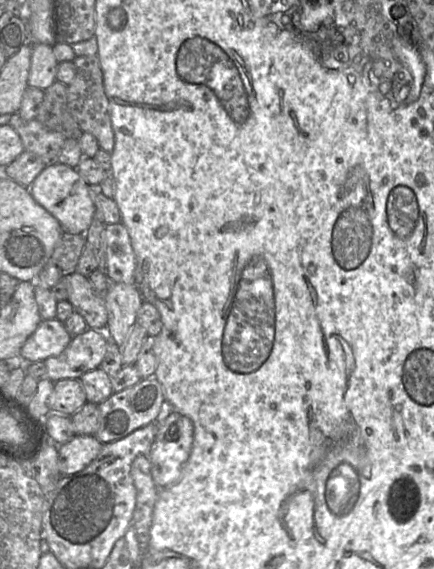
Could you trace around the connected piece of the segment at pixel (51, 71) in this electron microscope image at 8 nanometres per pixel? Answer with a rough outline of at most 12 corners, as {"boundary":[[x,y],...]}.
{"boundary":[[34,43],[28,86],[42,90],[57,79],[53,47]]}

